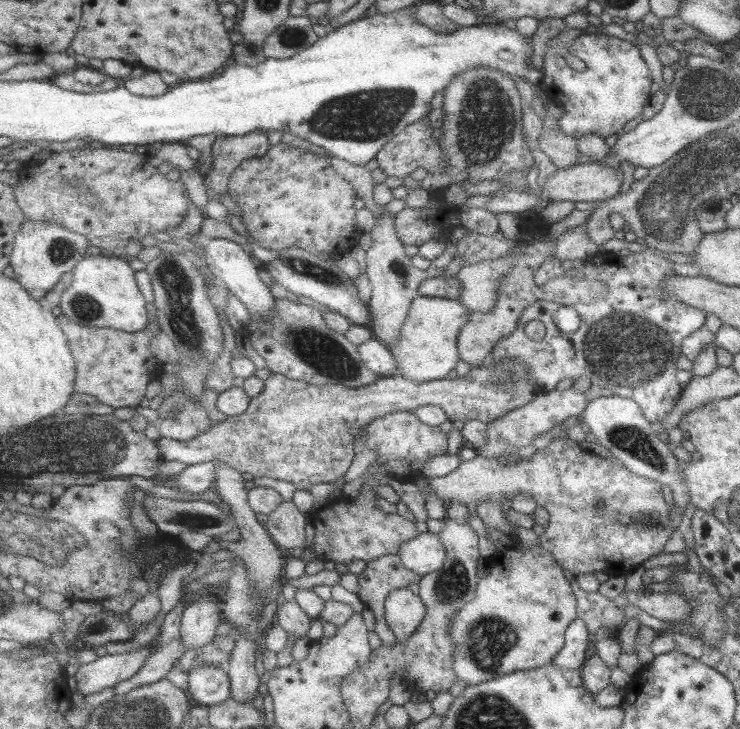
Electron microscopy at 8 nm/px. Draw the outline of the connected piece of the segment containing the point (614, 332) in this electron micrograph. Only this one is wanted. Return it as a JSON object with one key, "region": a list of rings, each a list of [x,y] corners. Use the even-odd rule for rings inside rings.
{"region":[[[652,248],[628,253],[625,258],[598,252],[585,260],[579,273],[606,283],[609,292],[602,300],[572,305],[582,319],[576,333],[562,333],[554,324],[560,303],[537,301],[525,308],[516,331],[495,349],[492,360],[496,363],[506,359],[522,362],[530,368],[529,380],[541,384],[547,392],[556,389],[563,379],[576,382],[579,378],[588,378],[590,388],[584,392],[587,404],[601,397],[622,396],[634,400],[652,425],[662,423],[676,407],[684,388],[676,378],[682,342],[704,326],[709,315],[667,295],[661,282],[676,274],[672,266],[668,257]],[[532,320],[544,323],[546,336],[542,340],[530,340],[526,336],[524,326]]]}

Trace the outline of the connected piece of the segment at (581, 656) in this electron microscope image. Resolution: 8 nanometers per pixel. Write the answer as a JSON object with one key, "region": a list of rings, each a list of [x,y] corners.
{"region":[[[580,620],[569,625],[569,629],[565,632],[565,646],[561,648],[557,656],[552,660],[558,668],[566,670],[580,669],[589,656],[592,654],[588,646],[589,630],[586,629],[586,624]]]}

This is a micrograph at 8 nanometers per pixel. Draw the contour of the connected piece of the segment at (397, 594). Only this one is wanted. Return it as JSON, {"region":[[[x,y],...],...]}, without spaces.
{"region":[[[407,588],[394,591],[386,602],[384,619],[402,642],[412,639],[422,627],[426,616],[429,616],[429,605],[419,594]]]}

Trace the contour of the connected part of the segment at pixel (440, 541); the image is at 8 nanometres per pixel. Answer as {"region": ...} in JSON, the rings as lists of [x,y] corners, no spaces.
{"region":[[[427,531],[403,544],[400,556],[408,568],[423,577],[445,567],[449,552],[441,533]]]}

